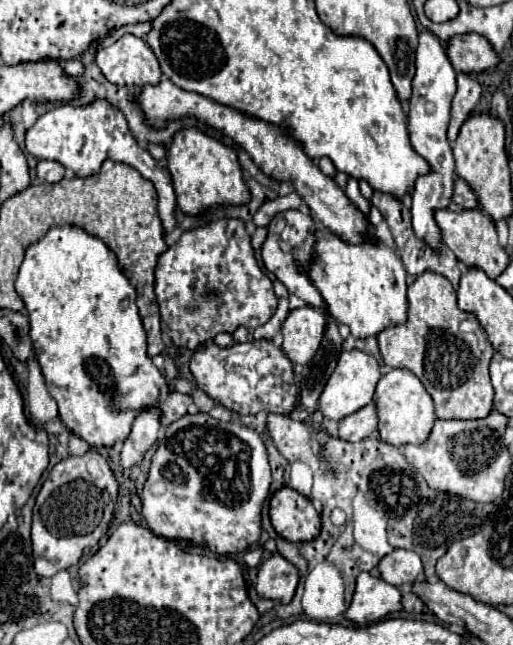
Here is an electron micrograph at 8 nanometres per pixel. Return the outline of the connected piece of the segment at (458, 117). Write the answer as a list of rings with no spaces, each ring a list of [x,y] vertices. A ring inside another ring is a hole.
[[[469,73],[457,75],[457,93],[453,97],[453,109],[451,109],[451,125],[449,125],[449,141],[455,143],[461,123],[475,111],[481,97],[481,85],[477,79],[473,79]]]

